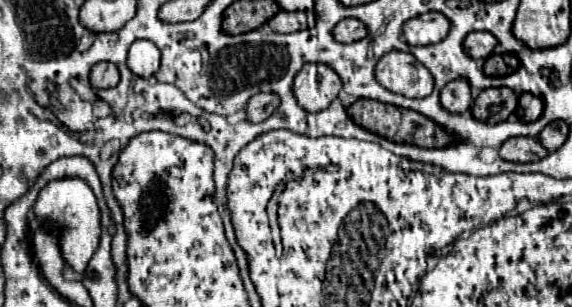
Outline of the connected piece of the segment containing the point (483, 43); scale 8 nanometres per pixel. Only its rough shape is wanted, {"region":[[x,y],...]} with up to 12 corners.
{"region":[[471,32],[465,52],[475,60],[491,56],[497,38],[491,32]]}

